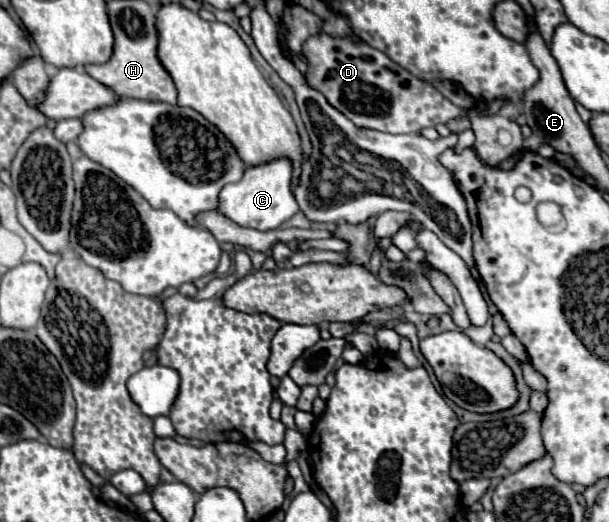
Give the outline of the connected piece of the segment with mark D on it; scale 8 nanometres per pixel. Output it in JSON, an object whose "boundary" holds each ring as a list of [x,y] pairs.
{"boundary":[[[320,31],[302,43],[302,55],[308,63],[308,71],[304,73],[306,83],[320,91],[326,101],[356,127],[392,135],[420,133],[424,127],[436,127],[468,115],[466,109],[454,105],[430,83],[424,83],[398,67],[386,53],[362,41],[356,43],[350,35],[332,37],[326,31]]]}

